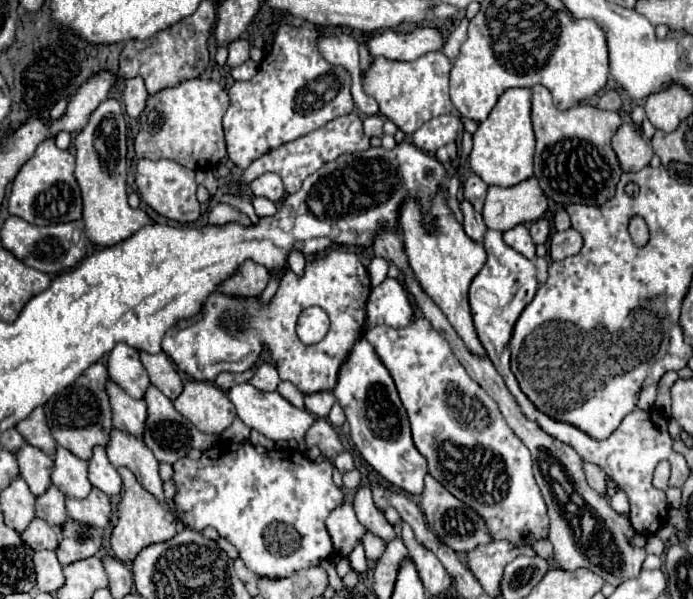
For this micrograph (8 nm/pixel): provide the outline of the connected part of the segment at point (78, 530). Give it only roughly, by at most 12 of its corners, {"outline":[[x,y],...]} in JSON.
{"outline":[[67,522],[57,558],[63,566],[101,548],[97,528]]}

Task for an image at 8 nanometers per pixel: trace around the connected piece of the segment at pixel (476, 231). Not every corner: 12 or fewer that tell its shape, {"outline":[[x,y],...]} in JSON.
{"outline":[[459,202],[463,228],[475,242],[483,240],[487,226],[481,214],[467,202]]}

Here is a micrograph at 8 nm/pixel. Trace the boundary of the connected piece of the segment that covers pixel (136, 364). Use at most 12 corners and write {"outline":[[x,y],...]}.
{"outline":[[117,344],[107,360],[111,380],[131,398],[151,386],[139,350]]}

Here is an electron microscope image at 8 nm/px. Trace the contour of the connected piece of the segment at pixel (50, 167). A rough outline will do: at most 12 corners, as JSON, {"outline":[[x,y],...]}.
{"outline":[[43,140],[13,180],[9,212],[79,220],[75,156]]}

